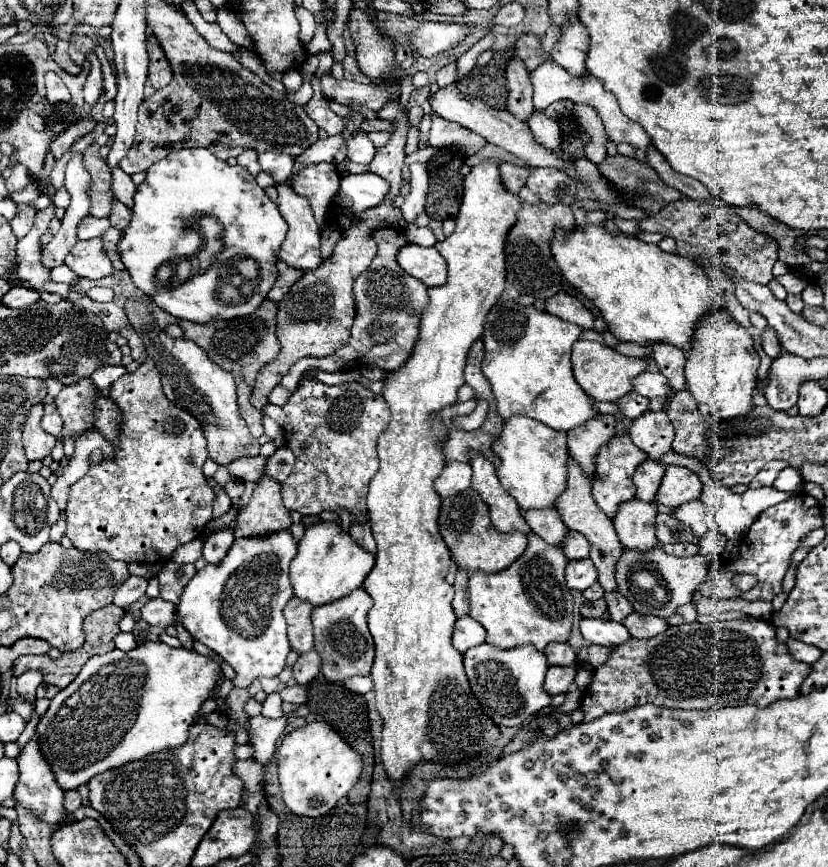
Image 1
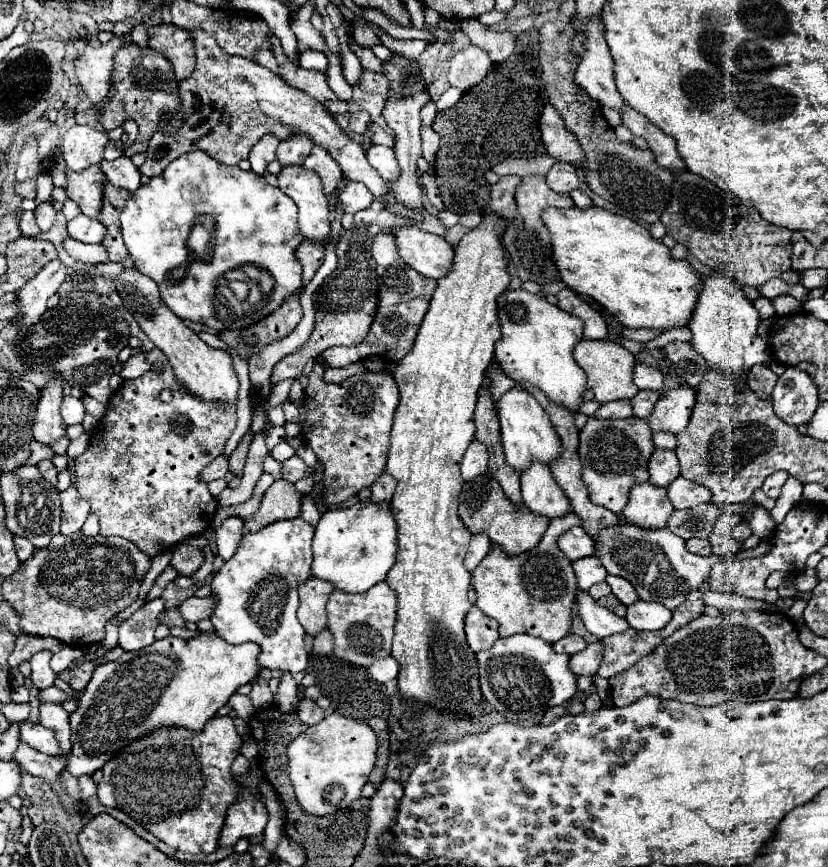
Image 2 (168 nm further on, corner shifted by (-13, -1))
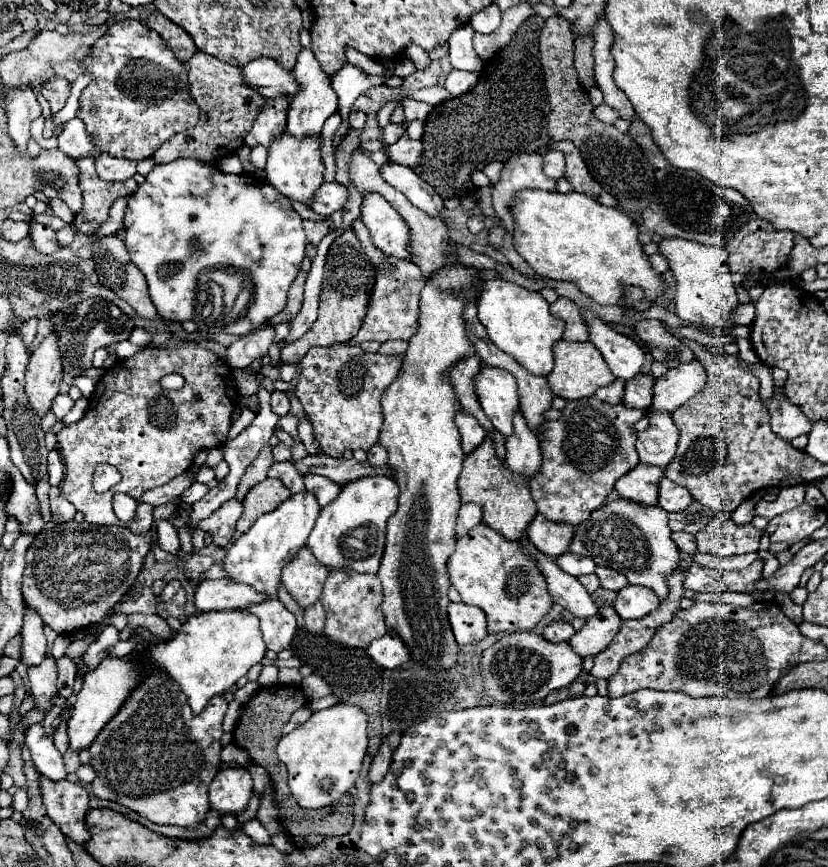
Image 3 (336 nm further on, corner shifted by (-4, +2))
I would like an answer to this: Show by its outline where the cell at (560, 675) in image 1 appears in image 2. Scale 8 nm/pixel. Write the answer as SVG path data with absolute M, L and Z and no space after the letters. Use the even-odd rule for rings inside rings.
M592 642L588 644L580 654L574 654L570 658L570 668L576 676L586 676L586 674L596 674L600 662L604 658L604 642Z

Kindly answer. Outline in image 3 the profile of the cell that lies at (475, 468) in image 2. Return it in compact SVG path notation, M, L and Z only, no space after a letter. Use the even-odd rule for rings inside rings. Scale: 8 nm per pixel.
M459 411L455 417L455 423L461 431L461 445L463 445L463 453L469 455L475 447L479 447L479 443L483 443L485 439L485 431L483 427L477 423L475 417Z

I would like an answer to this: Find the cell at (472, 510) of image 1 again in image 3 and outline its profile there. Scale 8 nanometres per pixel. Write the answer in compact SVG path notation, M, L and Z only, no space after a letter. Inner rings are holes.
M485 437L485 441L465 457L463 471L459 475L457 485L459 485L461 501L481 505L483 523L487 527L495 529L497 533L501 533L509 541L519 541L525 537L525 531L531 523L531 517L537 515L535 501L531 499L527 483L519 475L511 473L507 469L507 465L495 457L493 443L489 437Z

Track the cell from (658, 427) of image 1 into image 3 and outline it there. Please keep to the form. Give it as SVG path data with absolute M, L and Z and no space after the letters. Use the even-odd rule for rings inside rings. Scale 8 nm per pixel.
M697 359L691 363L677 365L677 367L669 369L663 377L655 379L653 403L649 409L673 413L687 399L691 399L695 393L699 393L705 381L707 381L705 369Z

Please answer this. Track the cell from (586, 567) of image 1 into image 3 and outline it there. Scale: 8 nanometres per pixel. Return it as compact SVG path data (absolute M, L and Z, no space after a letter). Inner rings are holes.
M563 553L555 559L555 563L569 575L573 577L581 577L581 575L587 575L587 573L593 573L595 571L595 563L589 559L589 557L579 557L575 553Z

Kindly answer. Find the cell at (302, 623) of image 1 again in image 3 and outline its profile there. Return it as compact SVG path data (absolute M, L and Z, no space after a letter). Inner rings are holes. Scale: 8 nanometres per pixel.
M305 547L295 555L287 567L283 567L281 581L289 595L297 601L301 609L307 609L317 603L323 583L329 575L329 569L321 565Z

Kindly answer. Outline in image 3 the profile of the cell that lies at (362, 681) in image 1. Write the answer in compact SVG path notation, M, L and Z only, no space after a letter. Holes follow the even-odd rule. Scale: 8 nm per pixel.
M383 635L375 639L367 647L367 655L371 655L371 659L375 659L375 663L383 669L393 669L409 661L409 651L405 643L399 641L399 637L395 635Z

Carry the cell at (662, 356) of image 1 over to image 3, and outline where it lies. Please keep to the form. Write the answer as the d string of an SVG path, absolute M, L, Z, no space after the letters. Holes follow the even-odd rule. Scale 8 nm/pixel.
M641 321L635 331L641 341L649 345L653 359L665 363L667 367L677 367L679 363L689 363L695 359L693 351L681 339L667 333L659 321Z

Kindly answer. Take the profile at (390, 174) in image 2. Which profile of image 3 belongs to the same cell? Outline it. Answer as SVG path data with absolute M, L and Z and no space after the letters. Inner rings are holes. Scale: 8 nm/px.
M385 163L379 167L383 179L393 185L397 191L401 191L415 207L429 213L431 217L441 217L443 213L443 199L435 193L435 189L425 183L421 177L417 177L409 167L397 165L397 163Z

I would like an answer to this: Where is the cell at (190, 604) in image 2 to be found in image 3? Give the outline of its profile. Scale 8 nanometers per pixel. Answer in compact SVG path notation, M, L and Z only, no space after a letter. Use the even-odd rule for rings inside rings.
M231 579L217 581L201 581L195 589L195 607L197 611L227 611L241 609L249 603L259 603L263 595L259 595L253 587L243 583L233 583Z

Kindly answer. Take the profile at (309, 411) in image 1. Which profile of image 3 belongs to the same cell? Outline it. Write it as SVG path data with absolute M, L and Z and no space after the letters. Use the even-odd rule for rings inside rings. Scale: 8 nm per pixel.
M341 343L311 349L301 359L301 367L303 371L295 395L311 419L319 449L331 457L343 457L347 449L369 451L379 441L383 423L381 395L399 373L401 355L387 357L381 353L365 353L361 347Z

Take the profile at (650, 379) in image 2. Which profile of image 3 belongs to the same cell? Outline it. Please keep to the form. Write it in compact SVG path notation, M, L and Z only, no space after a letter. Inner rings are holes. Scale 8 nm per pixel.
M581 311L587 325L589 325L589 341L603 353L609 369L617 379L629 381L635 375L643 371L645 353L643 349L629 337L613 331L607 327L605 321L601 321L597 315L589 311Z

